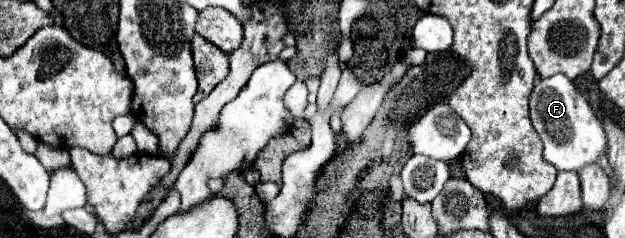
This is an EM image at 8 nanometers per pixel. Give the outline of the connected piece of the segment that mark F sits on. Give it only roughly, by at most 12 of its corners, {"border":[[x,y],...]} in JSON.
{"border":[[567,76],[539,78],[529,108],[543,160],[597,164],[601,120]]}

